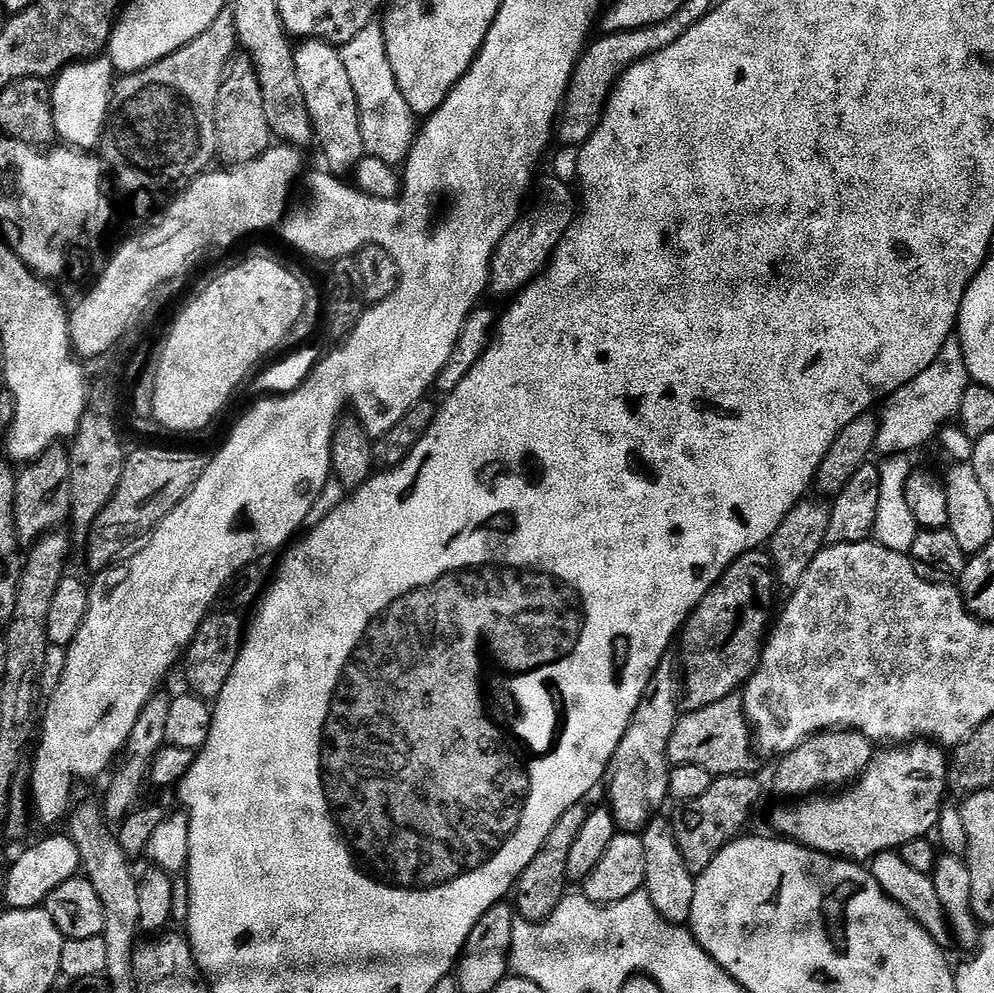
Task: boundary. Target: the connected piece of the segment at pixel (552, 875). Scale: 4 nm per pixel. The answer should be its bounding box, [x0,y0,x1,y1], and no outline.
[514,803,589,922]

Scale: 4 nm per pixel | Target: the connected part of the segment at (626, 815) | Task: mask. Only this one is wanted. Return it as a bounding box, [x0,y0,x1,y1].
[607,650,682,833]

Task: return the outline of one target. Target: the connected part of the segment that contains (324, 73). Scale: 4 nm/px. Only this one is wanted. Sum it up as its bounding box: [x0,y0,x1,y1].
[294,39,366,177]

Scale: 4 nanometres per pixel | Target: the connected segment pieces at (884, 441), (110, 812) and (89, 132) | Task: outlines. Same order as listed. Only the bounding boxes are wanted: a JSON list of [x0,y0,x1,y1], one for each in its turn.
[[873,337,970,458],[102,694,172,821],[51,58,114,150]]

